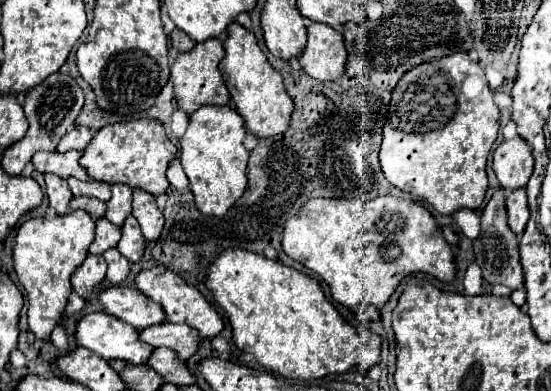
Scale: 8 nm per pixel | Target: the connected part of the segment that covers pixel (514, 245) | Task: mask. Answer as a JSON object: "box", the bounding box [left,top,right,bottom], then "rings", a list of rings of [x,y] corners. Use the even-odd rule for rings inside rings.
{"box":[474,188,524,290],"rings":[[[498,188],[482,212],[482,234],[474,240],[474,256],[488,284],[504,284],[510,290],[518,290],[524,286],[524,274],[522,274],[520,254],[518,254],[518,236],[508,228],[506,218],[508,216],[504,204],[504,190]]]}

